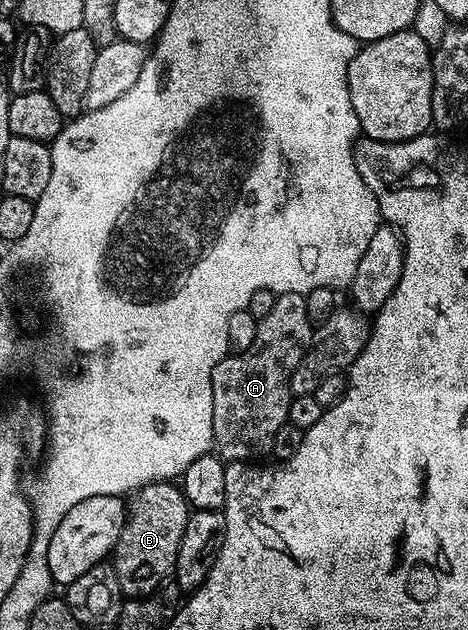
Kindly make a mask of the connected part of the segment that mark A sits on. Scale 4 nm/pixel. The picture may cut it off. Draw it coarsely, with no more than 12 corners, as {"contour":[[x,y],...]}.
{"contour":[[277,294],[250,349],[212,370],[215,450],[268,455],[314,324]]}

